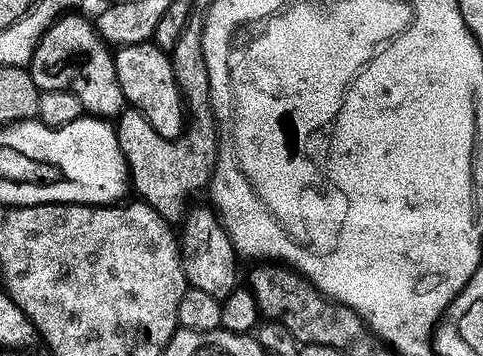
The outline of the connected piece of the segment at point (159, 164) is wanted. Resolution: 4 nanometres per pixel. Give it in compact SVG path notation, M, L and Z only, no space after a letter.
M191 18L172 52L174 72L188 112L185 135L176 140L160 137L143 115L137 113L127 113L116 123L120 149L130 166L133 188L142 194L139 195L141 202L156 209L156 213L171 225L185 220L192 207L190 198L211 186L214 170L218 167L218 122L212 105L212 80L208 78L204 61L202 26L201 18Z

